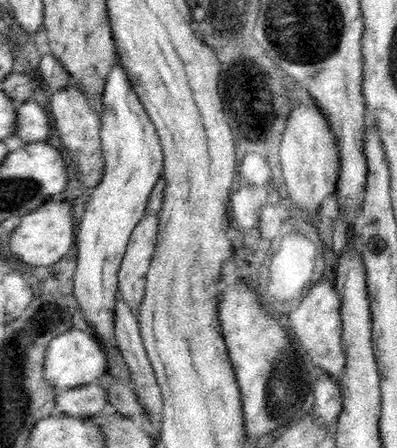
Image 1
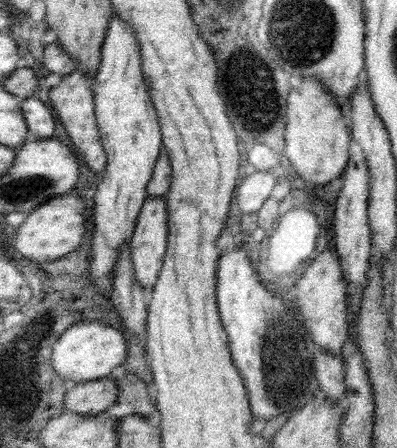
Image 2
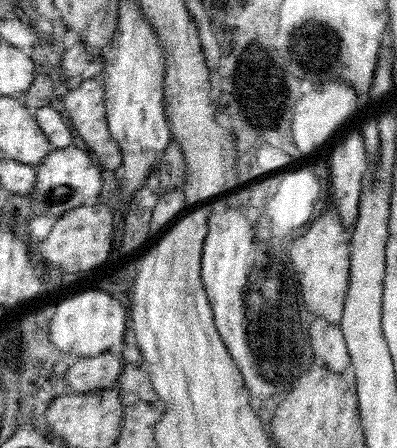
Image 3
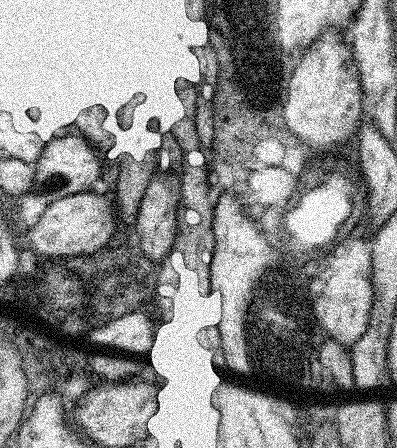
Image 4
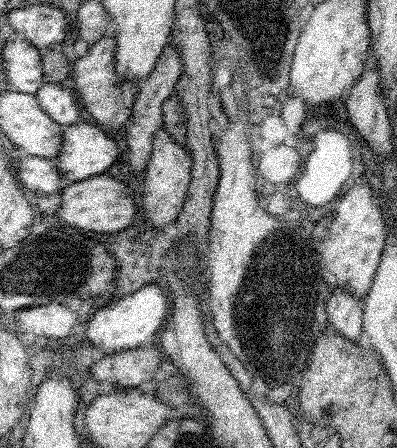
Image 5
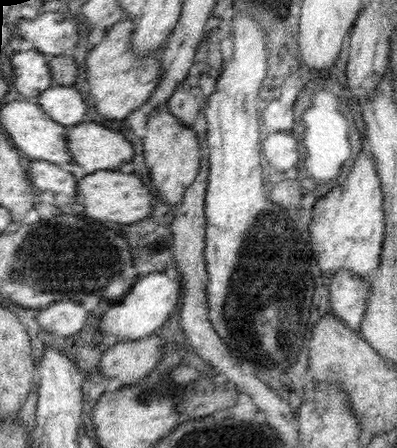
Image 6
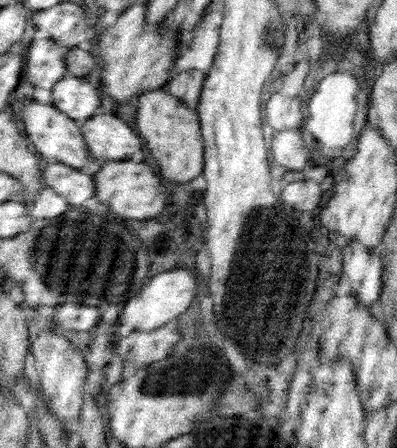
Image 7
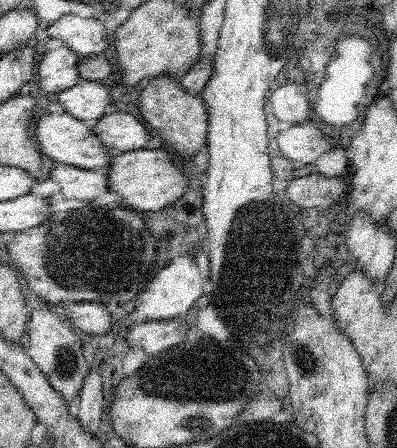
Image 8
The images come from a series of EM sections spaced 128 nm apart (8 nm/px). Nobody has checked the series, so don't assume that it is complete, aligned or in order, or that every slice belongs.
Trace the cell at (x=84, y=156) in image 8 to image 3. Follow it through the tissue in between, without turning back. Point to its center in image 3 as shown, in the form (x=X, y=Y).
(x=7, y=124)

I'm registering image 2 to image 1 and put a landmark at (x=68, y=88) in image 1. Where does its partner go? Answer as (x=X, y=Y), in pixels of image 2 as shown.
(x=65, y=86)

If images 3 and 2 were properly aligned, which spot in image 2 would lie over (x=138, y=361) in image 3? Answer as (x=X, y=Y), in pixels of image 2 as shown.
(x=147, y=376)

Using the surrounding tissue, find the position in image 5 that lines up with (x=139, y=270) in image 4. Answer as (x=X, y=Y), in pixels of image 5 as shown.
(x=139, y=259)

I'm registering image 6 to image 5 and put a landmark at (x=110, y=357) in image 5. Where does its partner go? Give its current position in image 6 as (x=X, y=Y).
(x=106, y=361)

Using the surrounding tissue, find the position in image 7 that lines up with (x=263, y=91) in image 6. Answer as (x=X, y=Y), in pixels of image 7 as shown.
(x=262, y=93)

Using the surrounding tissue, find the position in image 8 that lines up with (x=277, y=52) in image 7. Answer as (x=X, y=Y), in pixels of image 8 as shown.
(x=282, y=54)

